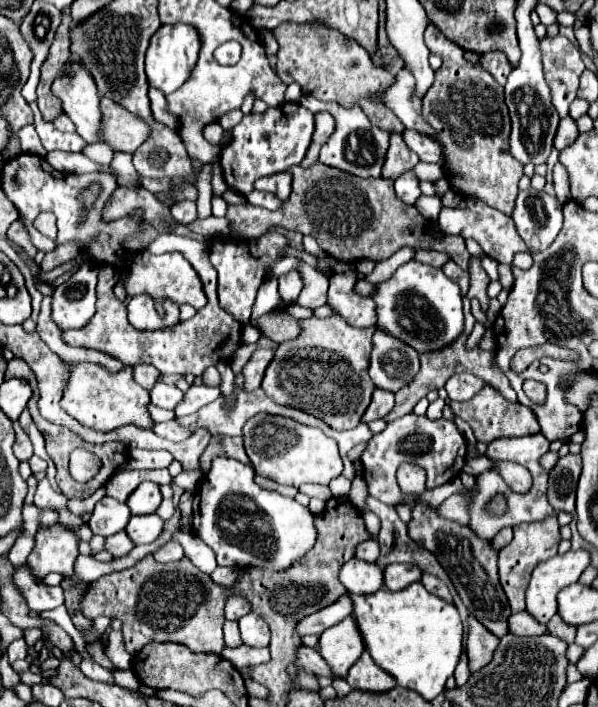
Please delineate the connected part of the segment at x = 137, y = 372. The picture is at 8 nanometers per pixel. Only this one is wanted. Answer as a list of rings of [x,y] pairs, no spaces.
[[[139,364],[133,367],[133,376],[137,383],[145,386],[147,390],[151,390],[161,374],[149,364]]]

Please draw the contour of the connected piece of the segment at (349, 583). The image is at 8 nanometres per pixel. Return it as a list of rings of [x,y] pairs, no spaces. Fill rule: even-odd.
[[[351,558],[349,562],[345,562],[339,578],[351,594],[373,594],[385,584],[383,570],[377,564],[359,558]]]

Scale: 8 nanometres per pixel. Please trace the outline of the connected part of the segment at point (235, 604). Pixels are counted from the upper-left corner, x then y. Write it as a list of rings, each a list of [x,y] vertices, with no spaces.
[[[229,594],[225,600],[225,618],[227,620],[239,620],[241,616],[251,612],[251,604],[239,596],[239,594]]]

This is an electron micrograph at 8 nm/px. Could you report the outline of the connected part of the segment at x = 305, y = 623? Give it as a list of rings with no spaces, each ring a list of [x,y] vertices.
[[[343,594],[335,604],[311,614],[309,618],[301,620],[301,626],[297,626],[297,632],[305,634],[321,634],[323,630],[335,626],[337,622],[341,622],[343,618],[347,618],[353,610],[353,602],[349,598],[349,594]]]

